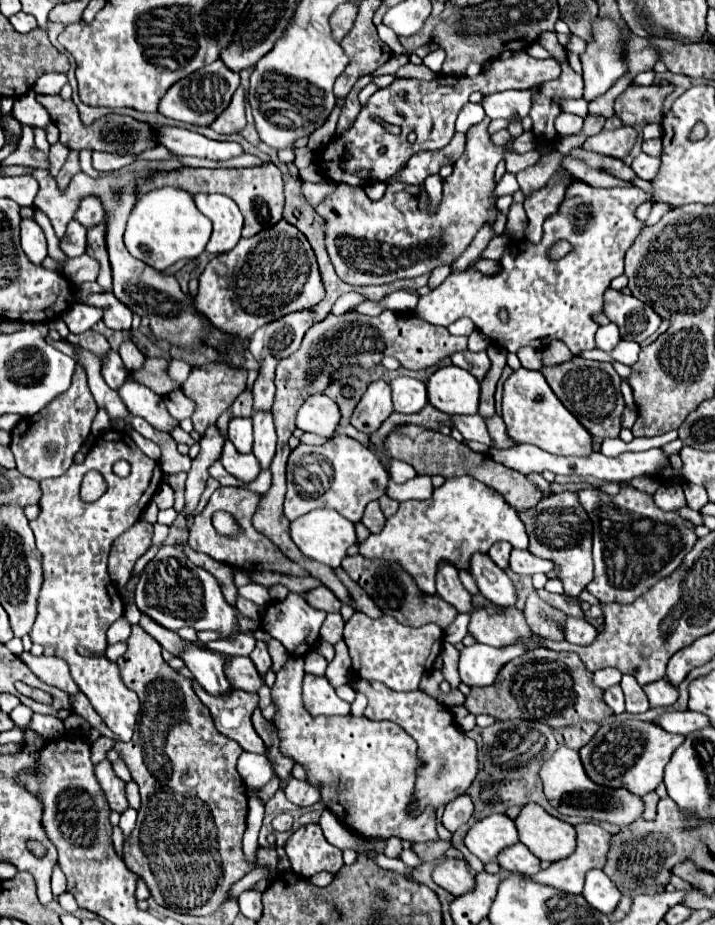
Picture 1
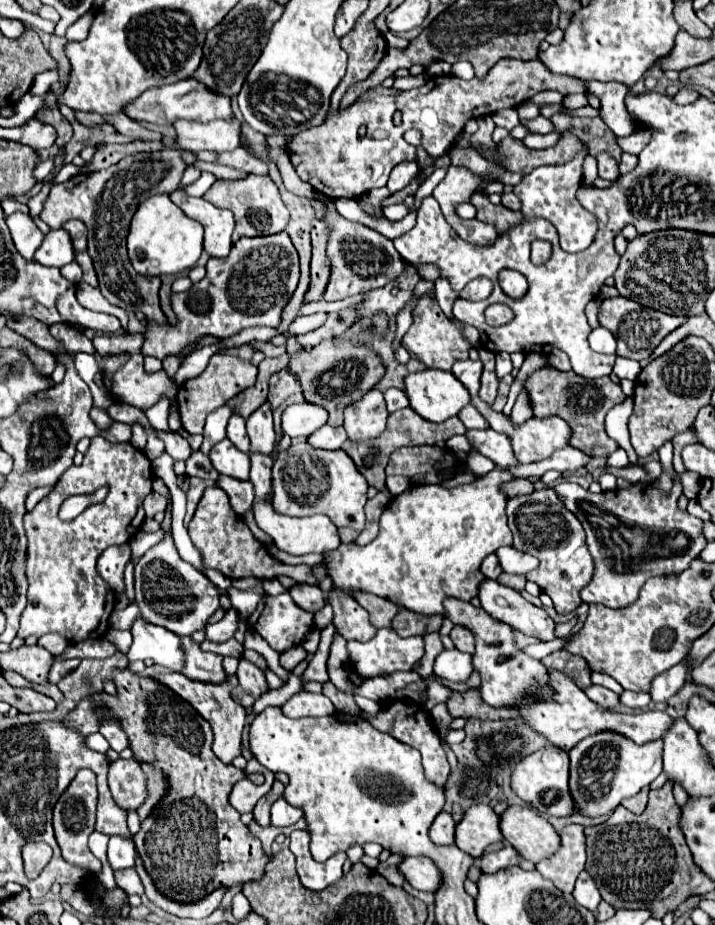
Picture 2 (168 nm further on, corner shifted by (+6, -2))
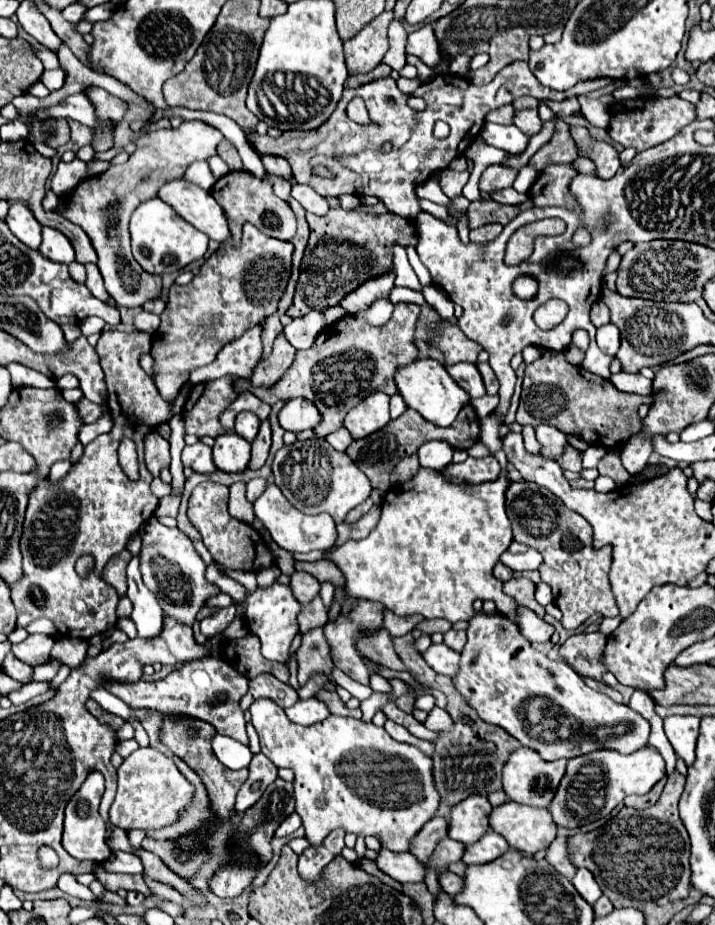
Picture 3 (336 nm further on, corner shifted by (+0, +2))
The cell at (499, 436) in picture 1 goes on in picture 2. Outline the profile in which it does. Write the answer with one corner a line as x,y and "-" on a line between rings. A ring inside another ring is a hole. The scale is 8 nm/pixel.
467,404
457,416
459,416
459,420
465,424
467,430
473,430
473,428
485,430
485,428
489,428
489,422
485,422
485,418
483,418
483,416
477,412
477,408
471,406
471,404

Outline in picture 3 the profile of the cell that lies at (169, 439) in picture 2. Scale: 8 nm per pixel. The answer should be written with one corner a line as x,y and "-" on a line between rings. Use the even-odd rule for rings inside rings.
197,442
193,446
185,446
181,460
183,460
183,466
193,468
195,472
209,474
209,472
215,470
215,464
213,464
213,458
211,458
211,448
201,444
201,442

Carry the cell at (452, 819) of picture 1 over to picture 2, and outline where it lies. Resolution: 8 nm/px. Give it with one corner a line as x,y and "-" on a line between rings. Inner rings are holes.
447,812
437,814
435,822
429,828
429,836
431,842
437,846
445,846
445,844
453,844
453,836
455,836
455,822

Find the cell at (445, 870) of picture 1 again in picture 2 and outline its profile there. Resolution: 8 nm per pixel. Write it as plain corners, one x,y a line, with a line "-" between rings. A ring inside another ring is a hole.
419,856
419,858
403,858
397,868
403,874
403,878
415,890
433,892
441,884
441,872
437,870
437,866
433,862
429,862
429,858
423,858
423,856

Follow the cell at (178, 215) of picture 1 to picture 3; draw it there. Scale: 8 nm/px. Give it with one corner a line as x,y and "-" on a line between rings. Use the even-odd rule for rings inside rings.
151,198
143,202
131,216
131,246
135,260
143,266
143,270
151,274
165,274
183,270
187,264
197,262
207,252
209,238
183,220
167,202
161,198

